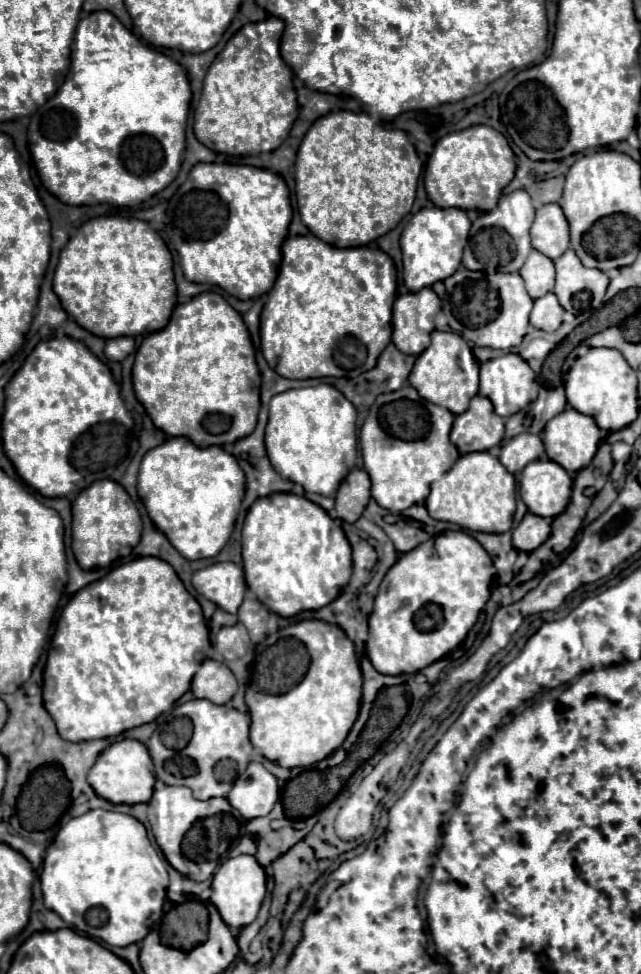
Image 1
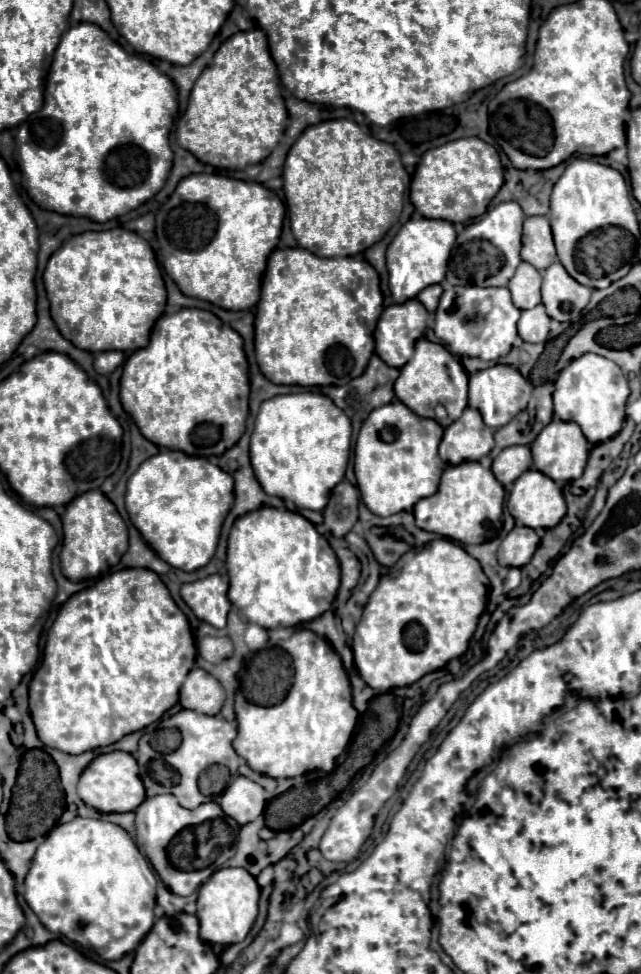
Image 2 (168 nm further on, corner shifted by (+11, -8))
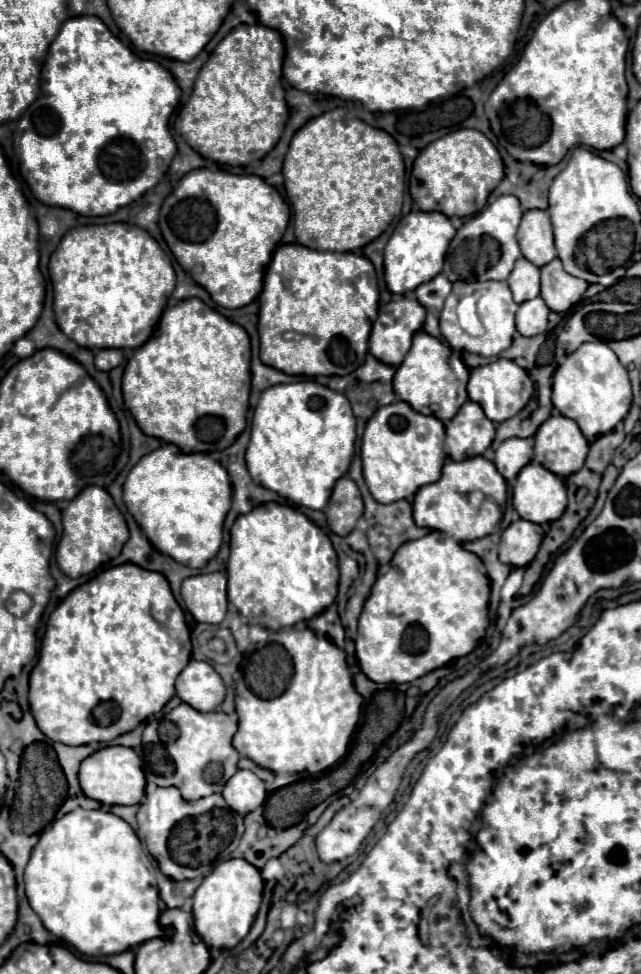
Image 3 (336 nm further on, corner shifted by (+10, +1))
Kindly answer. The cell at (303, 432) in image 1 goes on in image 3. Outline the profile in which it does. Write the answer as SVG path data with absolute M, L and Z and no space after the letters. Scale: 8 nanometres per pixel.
M315 381L275 385L261 393L259 405L255 407L253 413L251 441L245 453L247 469L257 485L275 491L279 497L289 499L299 507L323 511L331 497L333 485L349 471L353 453L355 453L355 415L345 395L331 391L329 387Z

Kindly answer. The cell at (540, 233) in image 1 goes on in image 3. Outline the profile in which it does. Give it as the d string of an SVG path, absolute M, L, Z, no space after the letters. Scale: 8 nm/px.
M527 211L521 219L517 241L521 247L521 255L535 267L543 267L557 257L553 245L553 229L547 211Z

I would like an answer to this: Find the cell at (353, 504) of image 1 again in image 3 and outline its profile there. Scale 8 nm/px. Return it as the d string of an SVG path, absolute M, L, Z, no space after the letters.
M347 475L335 483L331 501L325 509L329 529L337 535L347 535L355 529L357 519L363 515L363 499L353 479Z

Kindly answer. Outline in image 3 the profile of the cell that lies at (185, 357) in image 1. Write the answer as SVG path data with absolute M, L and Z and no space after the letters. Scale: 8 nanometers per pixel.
M185 299L163 313L151 339L127 361L123 373L123 401L145 435L173 443L183 453L223 451L235 443L247 425L249 363L251 349L245 329L207 307L201 299Z

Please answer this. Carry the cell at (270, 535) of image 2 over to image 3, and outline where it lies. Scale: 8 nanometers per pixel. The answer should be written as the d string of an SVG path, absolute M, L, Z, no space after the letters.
M279 503L259 505L251 513L235 519L231 527L231 557L225 572L229 603L233 603L235 609L249 619L249 623L261 625L269 631L279 631L281 627L291 627L299 621L309 621L337 597L339 567L329 537L301 511Z

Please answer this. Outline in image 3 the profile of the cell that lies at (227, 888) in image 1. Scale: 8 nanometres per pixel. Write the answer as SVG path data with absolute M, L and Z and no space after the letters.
M229 859L219 865L201 881L193 893L195 931L207 947L233 949L249 933L263 897L263 877L257 867L245 859Z

